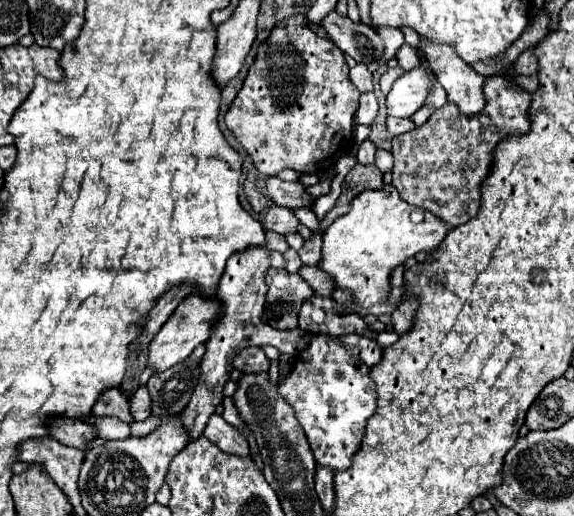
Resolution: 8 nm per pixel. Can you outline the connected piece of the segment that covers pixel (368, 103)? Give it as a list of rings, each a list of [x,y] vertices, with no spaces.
[[[363,93],[361,99],[359,99],[359,111],[357,111],[357,121],[359,123],[365,123],[365,125],[371,125],[375,115],[377,115],[377,99],[373,93]]]

